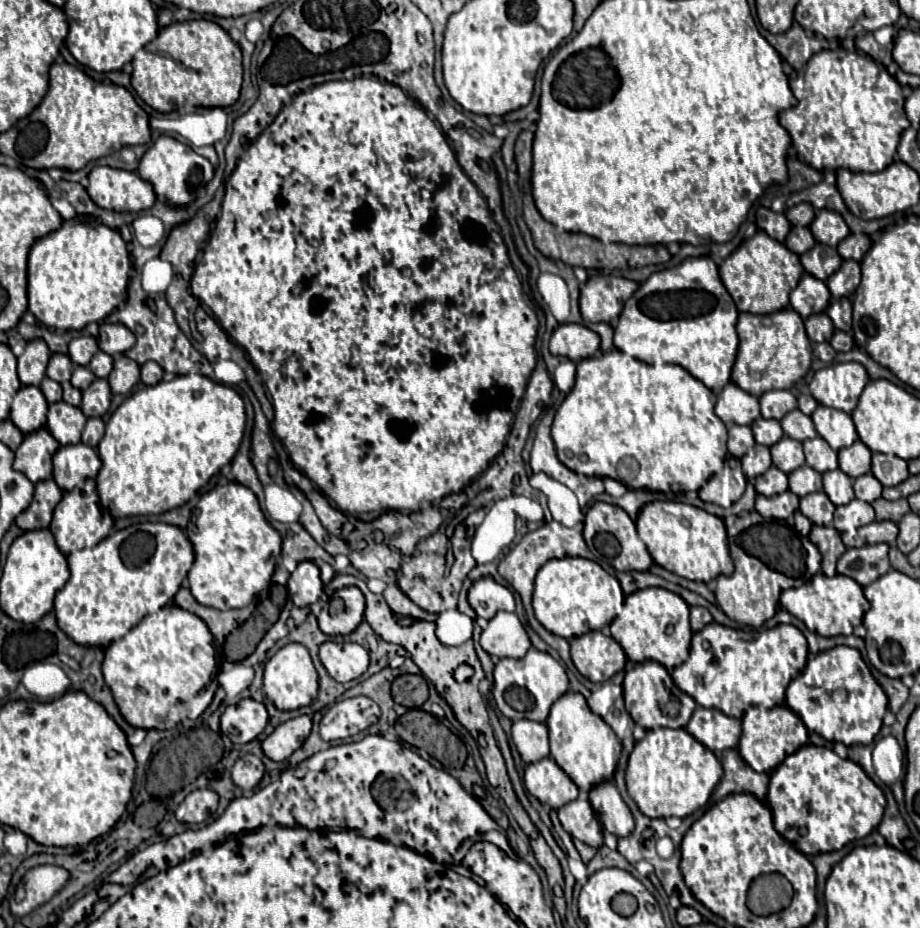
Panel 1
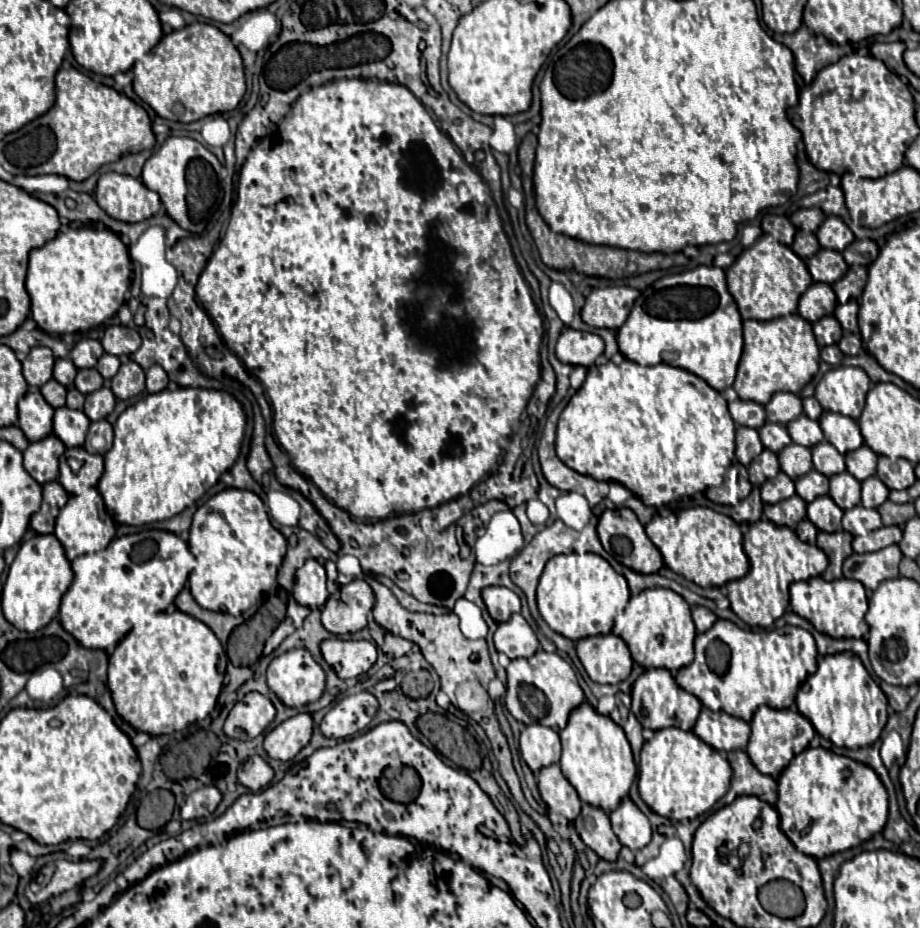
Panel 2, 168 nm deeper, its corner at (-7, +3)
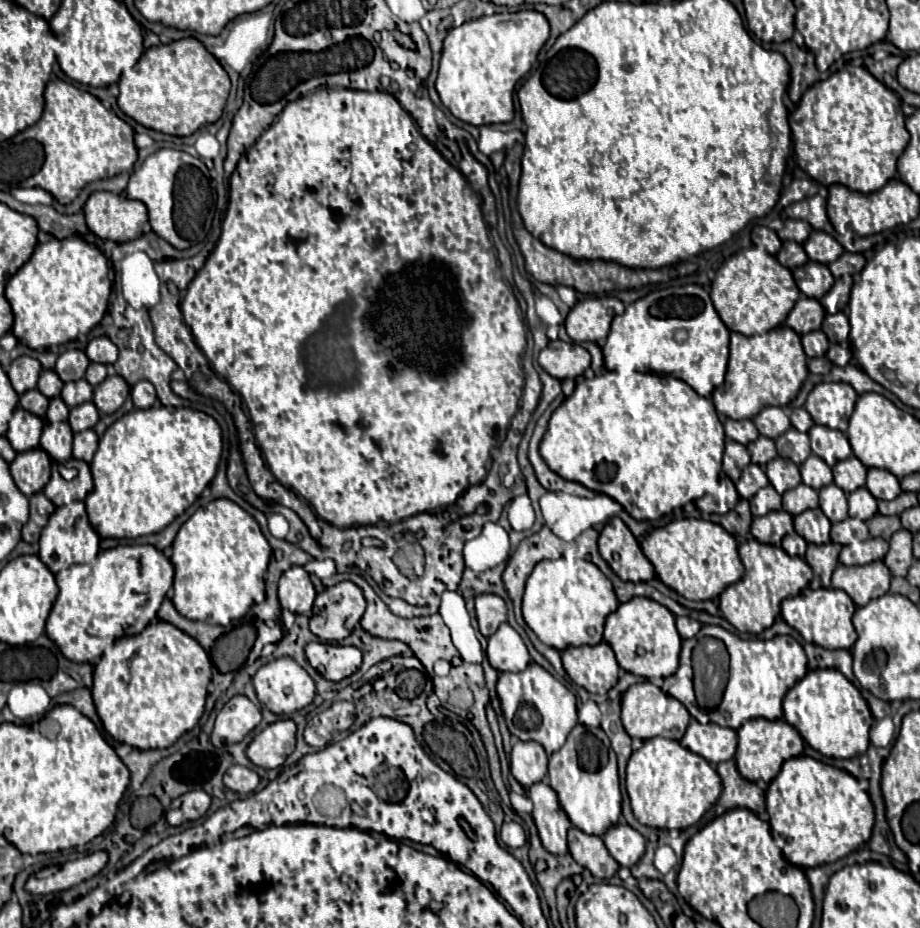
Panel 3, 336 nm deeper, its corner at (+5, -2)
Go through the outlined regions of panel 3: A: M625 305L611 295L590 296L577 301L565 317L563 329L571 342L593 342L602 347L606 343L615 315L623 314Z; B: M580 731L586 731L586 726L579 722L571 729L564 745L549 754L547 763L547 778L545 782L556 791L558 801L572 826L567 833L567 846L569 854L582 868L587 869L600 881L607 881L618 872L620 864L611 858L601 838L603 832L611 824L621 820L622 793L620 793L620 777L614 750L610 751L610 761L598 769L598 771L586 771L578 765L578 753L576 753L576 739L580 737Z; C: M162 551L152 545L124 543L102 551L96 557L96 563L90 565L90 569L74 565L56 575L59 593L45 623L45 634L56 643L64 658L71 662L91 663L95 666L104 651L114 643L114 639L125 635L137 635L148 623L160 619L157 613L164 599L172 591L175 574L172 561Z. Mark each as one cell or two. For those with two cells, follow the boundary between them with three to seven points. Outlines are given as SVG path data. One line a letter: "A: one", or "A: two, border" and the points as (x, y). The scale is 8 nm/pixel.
A: one
B: two, border (573, 826), (577, 826), (589, 834), (598, 834), (600, 836)
C: one

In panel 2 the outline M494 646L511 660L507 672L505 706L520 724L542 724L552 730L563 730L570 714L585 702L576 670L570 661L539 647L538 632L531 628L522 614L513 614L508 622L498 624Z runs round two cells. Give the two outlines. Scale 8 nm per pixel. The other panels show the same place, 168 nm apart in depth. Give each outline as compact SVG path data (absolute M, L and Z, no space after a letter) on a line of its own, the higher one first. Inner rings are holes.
M513 614L508 622L498 624L494 646L510 660L530 658L540 649L538 632L531 628L522 614Z
M538 649L530 658L515 658L505 669L507 672L505 706L520 724L542 724L552 730L563 730L570 714L585 702L576 670L570 661L556 653Z

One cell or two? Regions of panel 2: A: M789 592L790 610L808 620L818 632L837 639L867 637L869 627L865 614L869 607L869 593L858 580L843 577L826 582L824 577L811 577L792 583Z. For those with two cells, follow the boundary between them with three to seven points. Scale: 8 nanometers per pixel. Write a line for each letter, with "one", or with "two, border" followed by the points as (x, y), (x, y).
A: one

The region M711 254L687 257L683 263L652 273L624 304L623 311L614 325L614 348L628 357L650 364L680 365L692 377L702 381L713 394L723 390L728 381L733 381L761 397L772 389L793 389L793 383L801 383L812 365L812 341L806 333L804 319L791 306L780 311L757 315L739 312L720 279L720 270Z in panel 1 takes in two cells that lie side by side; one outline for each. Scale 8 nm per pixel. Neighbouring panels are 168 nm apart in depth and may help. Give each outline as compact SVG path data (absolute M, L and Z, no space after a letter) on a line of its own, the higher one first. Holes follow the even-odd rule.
M711 254L687 257L683 263L652 273L624 304L623 311L614 325L614 348L628 357L650 364L680 365L692 377L702 381L713 394L723 390L730 381L736 361L739 338L736 331L739 311L720 279L720 270Z
M791 306L780 311L757 315L753 313L740 312L736 324L736 331L739 338L738 352L735 364L733 364L730 380L751 395L761 397L766 391L772 389L793 389L793 383L801 383L812 365L812 341L806 333L804 319L795 312Z

